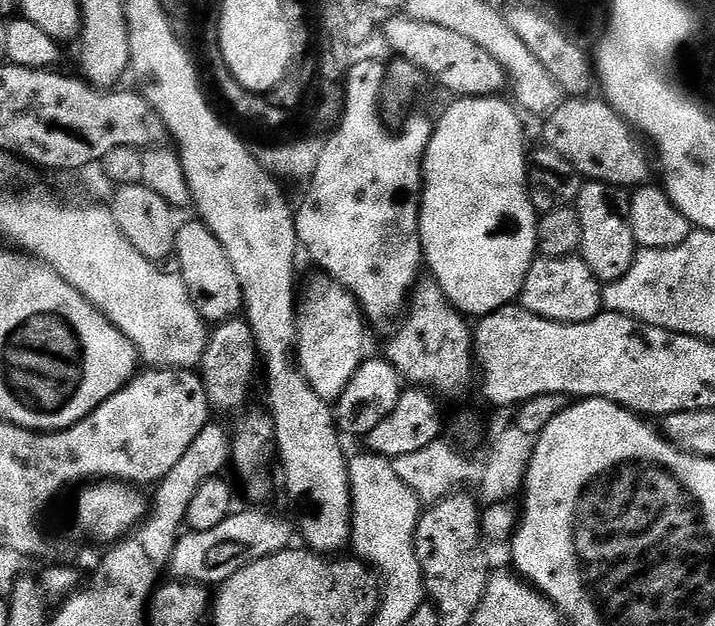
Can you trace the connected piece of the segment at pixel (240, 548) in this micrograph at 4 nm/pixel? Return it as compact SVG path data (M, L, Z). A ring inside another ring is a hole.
M236 510L226 518L226 522L214 526L214 530L185 531L174 546L170 565L171 575L176 575L173 577L180 582L219 586L226 578L238 574L238 570L270 554L283 552L289 547L294 540L294 524L291 519L289 520L283 520L282 517L275 516L272 512Z

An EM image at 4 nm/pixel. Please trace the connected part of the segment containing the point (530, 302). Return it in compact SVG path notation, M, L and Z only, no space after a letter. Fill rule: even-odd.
M576 256L566 258L537 258L526 274L526 282L518 297L519 307L544 320L559 324L581 324L599 316L604 308L604 293L590 266Z

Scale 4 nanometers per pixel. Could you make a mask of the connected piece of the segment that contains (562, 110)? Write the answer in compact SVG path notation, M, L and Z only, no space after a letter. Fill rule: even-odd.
M565 99L560 107L543 121L543 143L562 154L566 162L570 162L580 171L585 181L597 180L625 190L643 185L651 177L648 175L652 168L654 172L653 161L652 164L648 161L648 152L644 149L645 141L638 138L632 125L623 116L619 116L607 100L592 99Z

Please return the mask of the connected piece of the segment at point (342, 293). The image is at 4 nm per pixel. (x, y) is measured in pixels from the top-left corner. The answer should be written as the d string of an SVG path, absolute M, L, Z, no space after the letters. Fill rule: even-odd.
M316 274L308 285L303 285L296 314L296 355L300 371L310 382L318 398L335 402L342 390L354 378L358 366L366 358L364 352L364 324L360 305L355 296L327 274Z

